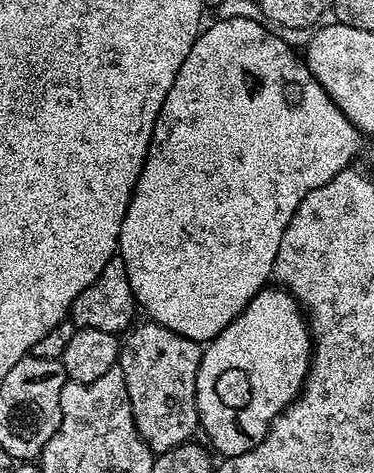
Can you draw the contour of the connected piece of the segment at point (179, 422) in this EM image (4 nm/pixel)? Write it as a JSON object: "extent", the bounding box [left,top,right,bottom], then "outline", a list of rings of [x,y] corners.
{"extent":[116,320,203,455],"outline":[[[146,320],[143,323],[143,326],[136,327],[127,336],[126,342],[124,338],[116,366],[119,371],[122,369],[120,382],[124,387],[125,401],[130,403],[130,414],[134,417],[138,435],[150,451],[159,455],[191,441],[195,437],[194,430],[196,434],[199,429],[198,410],[194,407],[194,377],[198,371],[198,361],[202,358],[203,347],[190,338],[164,328],[159,322]]]}

